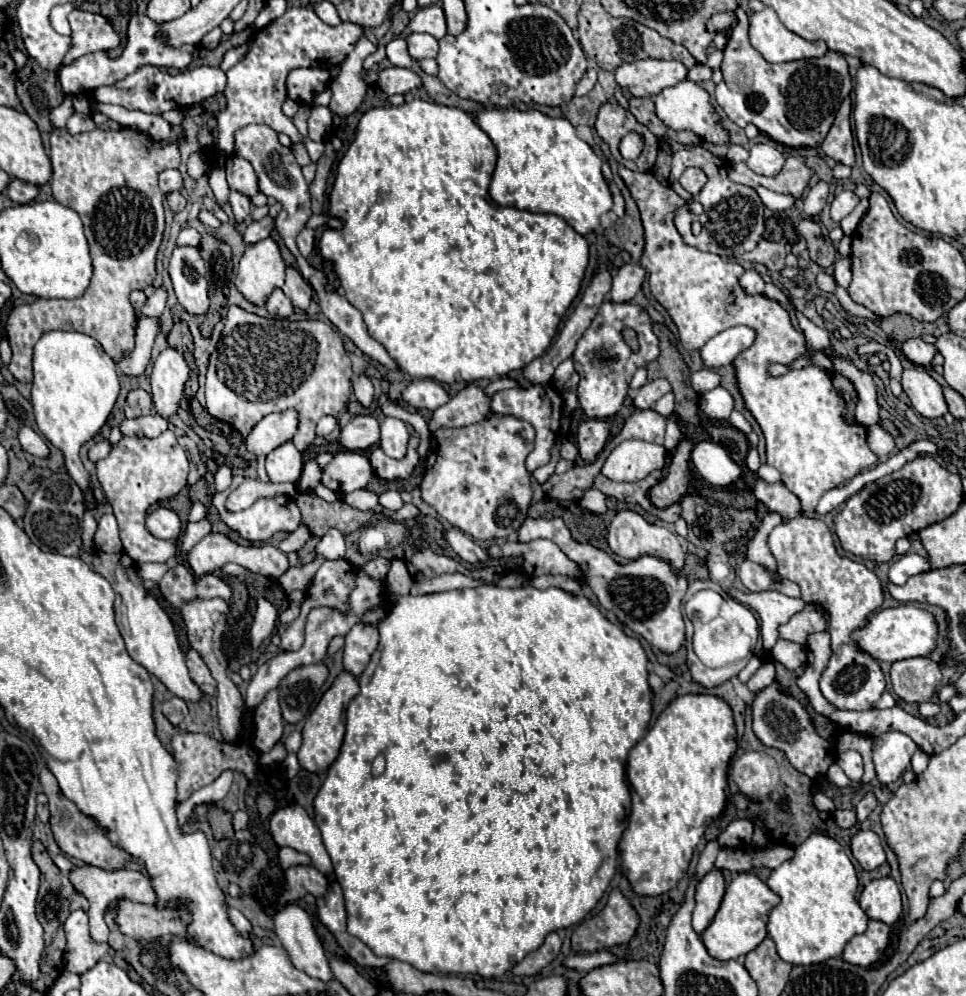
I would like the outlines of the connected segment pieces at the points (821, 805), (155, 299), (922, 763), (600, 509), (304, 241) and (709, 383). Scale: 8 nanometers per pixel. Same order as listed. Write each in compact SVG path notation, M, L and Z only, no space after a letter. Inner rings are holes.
M813 788L813 802L815 802L815 806L817 806L819 810L825 810L825 812L835 810L833 800L831 800L825 792L821 792L821 790L817 790L817 788Z
M159 286L155 290L155 294L151 298L147 298L145 306L137 312L137 316L161 316L161 312L165 310L167 304L167 290L163 286Z
M915 752L913 754L913 760L911 760L911 766L913 766L913 772L919 776L929 764L929 756L925 752Z
M595 488L587 490L585 496L579 500L579 504L581 504L581 508L585 508L585 510L589 510L589 512L595 512L595 514L603 514L603 512L607 512L605 494L599 492L599 490L595 490Z
M311 228L302 230L297 238L297 246L299 246L303 256L309 256L315 249L315 230Z
M703 368L703 370L697 370L691 374L691 382L693 382L693 390L697 394L705 394L719 386L721 376L713 368Z

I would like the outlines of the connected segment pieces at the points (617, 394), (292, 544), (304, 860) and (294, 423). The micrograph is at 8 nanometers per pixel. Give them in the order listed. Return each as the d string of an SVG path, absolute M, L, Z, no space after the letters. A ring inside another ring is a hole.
M609 300L603 302L601 310L597 312L595 320L591 322L589 330L583 334L583 338L577 342L577 348L573 352L573 362L575 370L581 376L577 396L581 402L583 412L589 418L611 418L613 414L619 412L623 406L623 400L629 390L631 376L635 374L637 368L647 366L651 360L659 356L659 338L653 334L651 318L645 308L633 302L625 304L613 304ZM623 328L633 328L639 340L639 352L633 354L629 346L621 338Z
M301 524L295 532L291 532L291 534L279 544L279 550L285 552L285 554L289 554L289 552L297 552L297 550L307 542L309 536L311 536L309 528L307 528L305 524Z
M280 848L278 858L283 870L287 870L291 866L309 866L311 864L311 858L307 854L295 852L293 848Z
M295 410L269 414L261 422L257 422L253 434L249 434L249 438L245 440L245 446L259 460L265 460L265 456L271 450L293 440L297 426L299 426L299 414Z

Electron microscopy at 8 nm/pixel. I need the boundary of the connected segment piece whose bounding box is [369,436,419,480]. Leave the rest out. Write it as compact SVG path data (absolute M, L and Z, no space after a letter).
M411 438L409 440L409 446L407 446L407 454L399 460L395 458L389 458L379 446L375 446L369 454L369 460L371 460L371 466L373 470L377 472L377 476L385 478L385 480L395 480L395 478L407 478L413 468L417 466L419 462L419 456L417 456L417 444L419 444L419 438Z

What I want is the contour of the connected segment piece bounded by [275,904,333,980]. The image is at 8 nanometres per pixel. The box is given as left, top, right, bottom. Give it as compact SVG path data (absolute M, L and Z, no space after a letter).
M285 906L275 916L275 934L299 970L319 980L333 978L323 944L315 934L309 914L301 906Z

